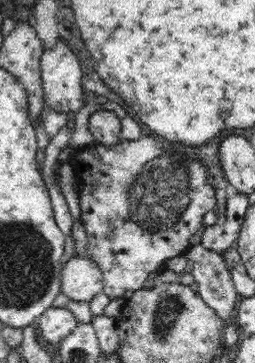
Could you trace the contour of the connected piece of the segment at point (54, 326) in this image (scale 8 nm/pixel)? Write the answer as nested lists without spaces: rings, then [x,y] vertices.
[[[51,305],[44,311],[42,316],[36,320],[44,340],[49,343],[58,344],[70,334],[80,322],[76,319],[74,312],[68,307],[56,307]]]

